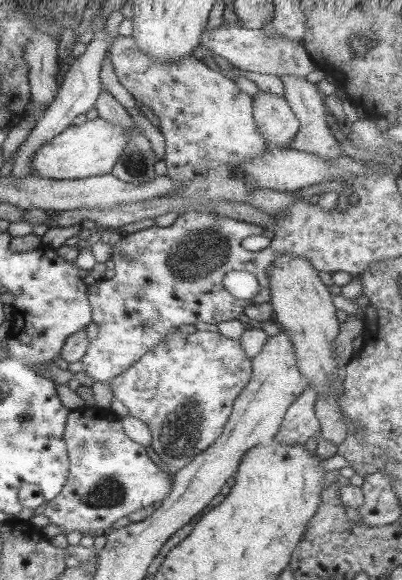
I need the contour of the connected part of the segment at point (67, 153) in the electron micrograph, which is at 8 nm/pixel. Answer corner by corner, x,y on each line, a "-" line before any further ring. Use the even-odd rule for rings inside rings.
99,116
94,120
86,120
78,126
68,126
34,151
29,159
29,167
33,175
58,180
84,179
110,174
115,159
127,142
127,135
134,130
139,132
137,127
123,129

